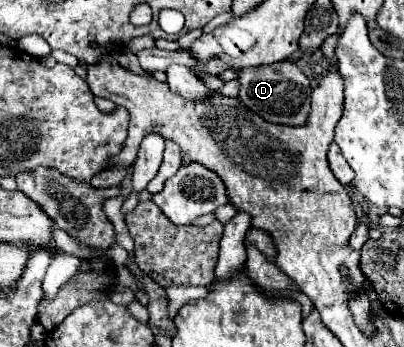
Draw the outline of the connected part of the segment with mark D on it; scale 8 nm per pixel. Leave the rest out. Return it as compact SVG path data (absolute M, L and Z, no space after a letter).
M283 60L271 66L241 68L239 80L241 80L239 100L247 108L263 116L267 122L289 124L289 126L303 126L307 122L309 104L311 104L311 86L309 86L309 78L293 62Z

